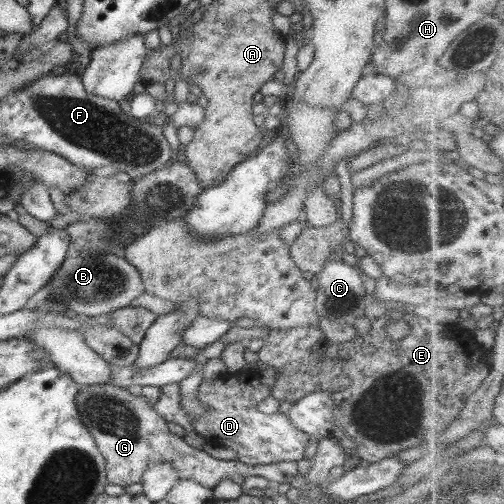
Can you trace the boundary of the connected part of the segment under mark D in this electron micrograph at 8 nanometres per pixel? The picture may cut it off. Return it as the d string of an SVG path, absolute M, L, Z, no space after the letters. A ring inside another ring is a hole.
M250 368L238 372L238 375L230 376L225 372L214 380L202 381L196 397L207 409L190 420L191 426L207 444L233 450L237 453L237 461L247 467L304 459L303 450L308 446L309 435L297 430L286 413L267 415L257 410L258 402L269 395L269 388L260 384L259 373Z

